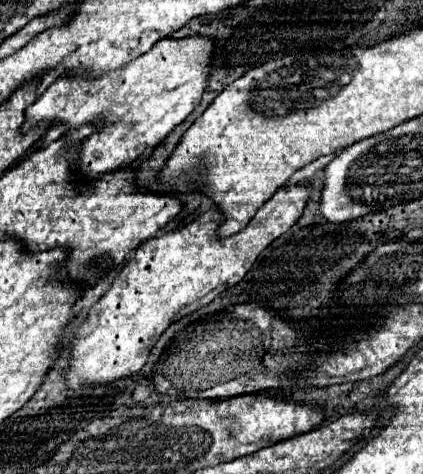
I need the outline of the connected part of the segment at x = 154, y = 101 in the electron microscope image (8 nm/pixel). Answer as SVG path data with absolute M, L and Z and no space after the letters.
M202 35L160 39L148 53L102 77L90 79L90 75L82 71L62 75L26 109L28 119L22 129L26 133L40 123L62 123L70 131L84 123L98 123L102 115L104 125L100 133L92 133L82 141L80 171L90 179L98 179L110 171L128 167L146 151L150 153L158 147L166 135L200 105L210 77L212 51L212 39Z

